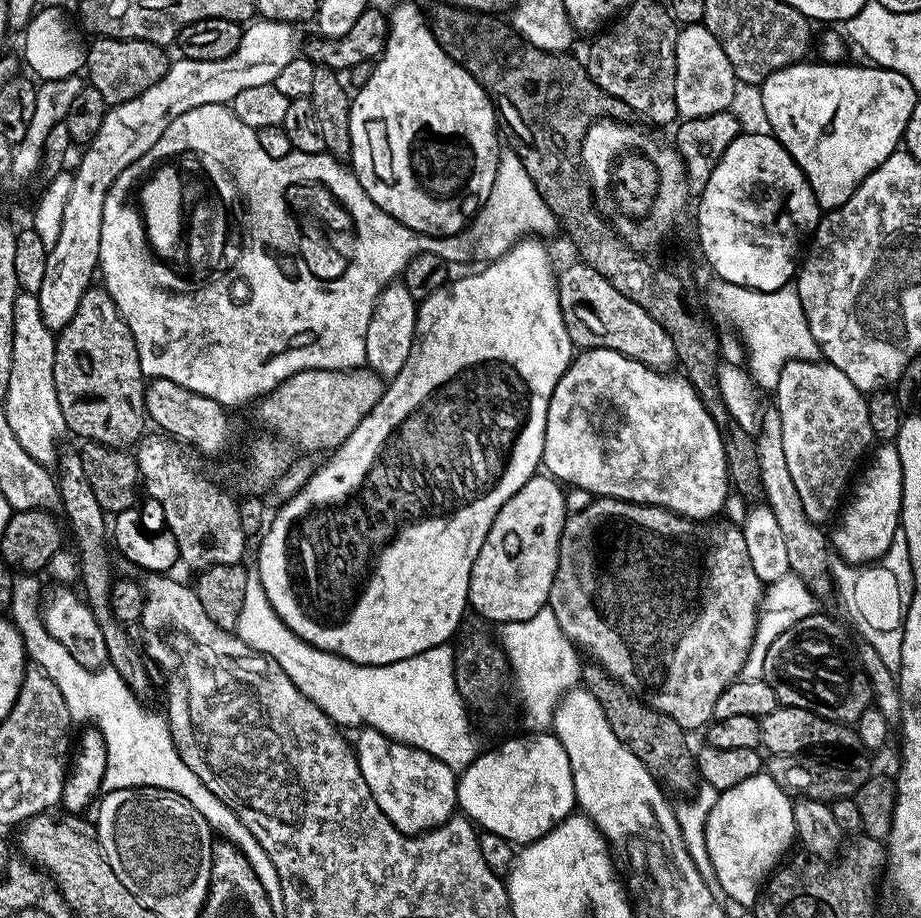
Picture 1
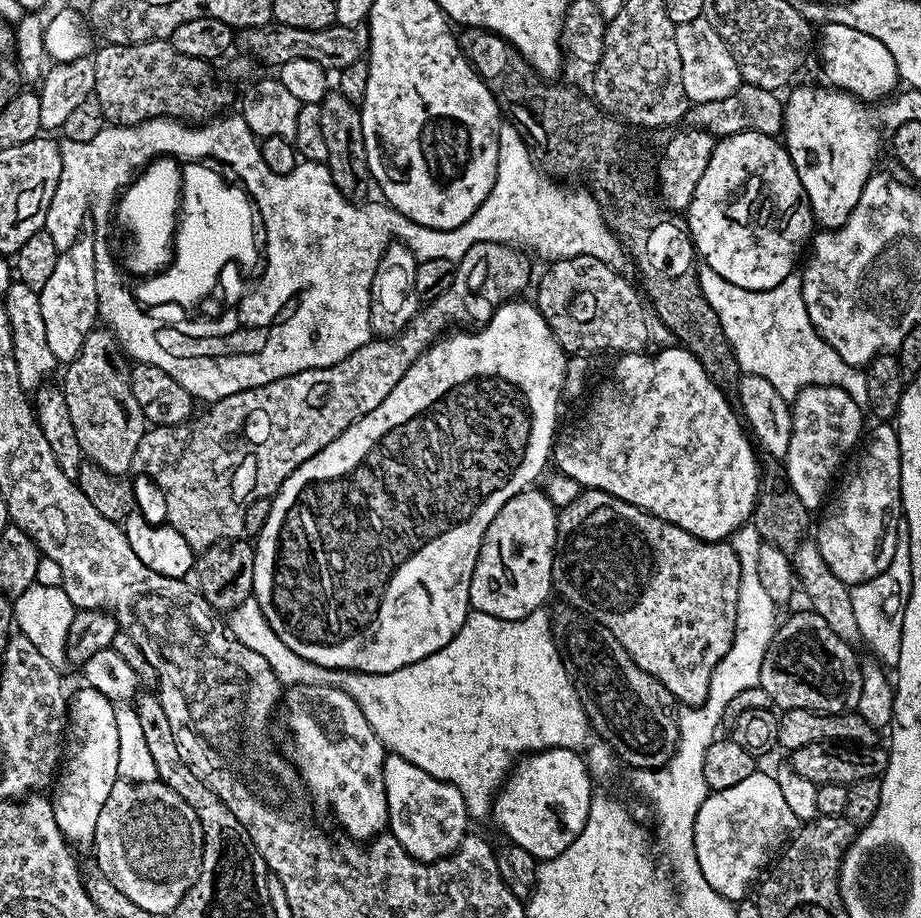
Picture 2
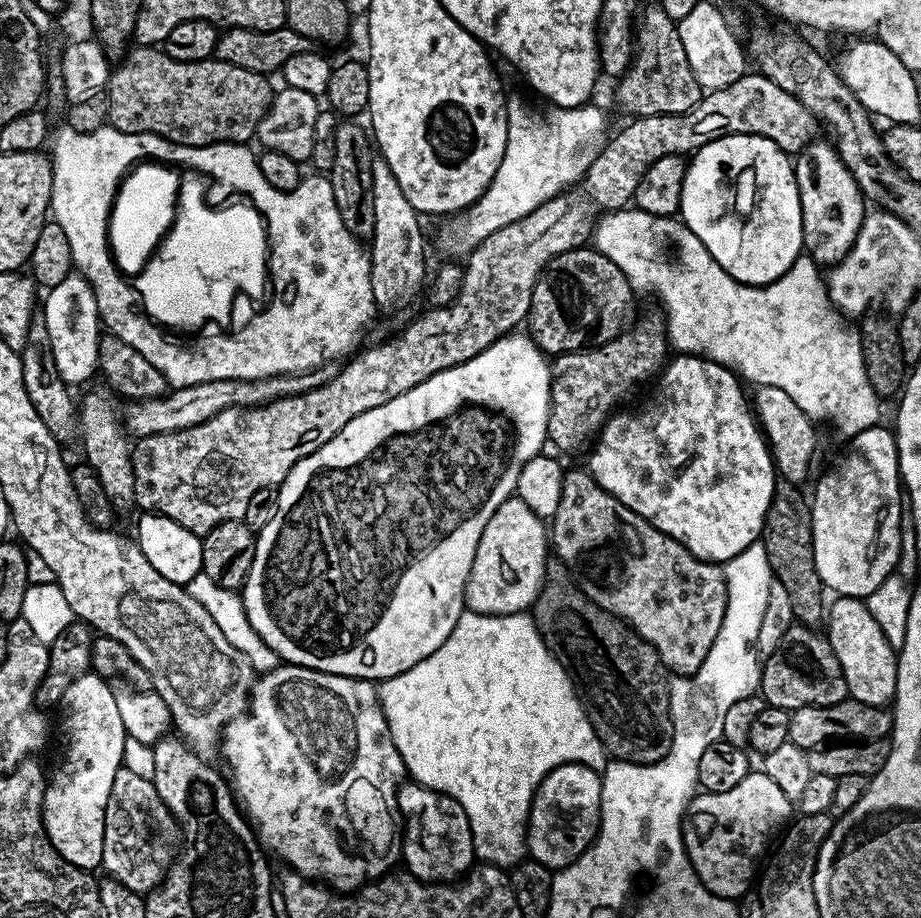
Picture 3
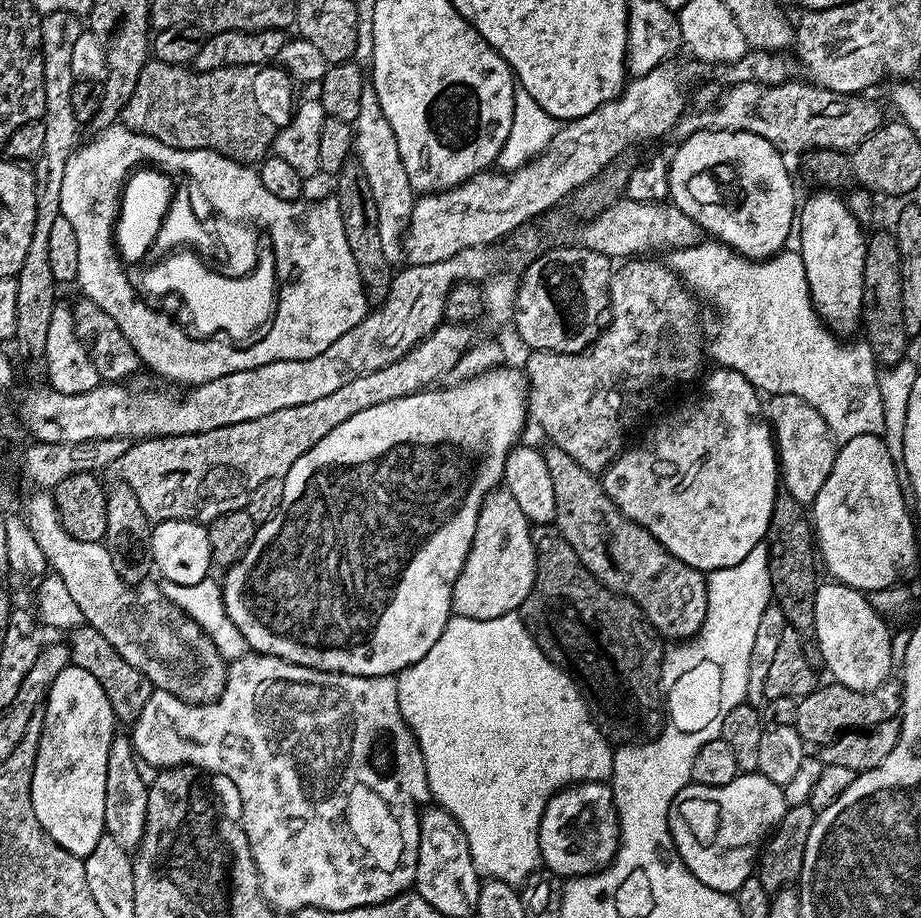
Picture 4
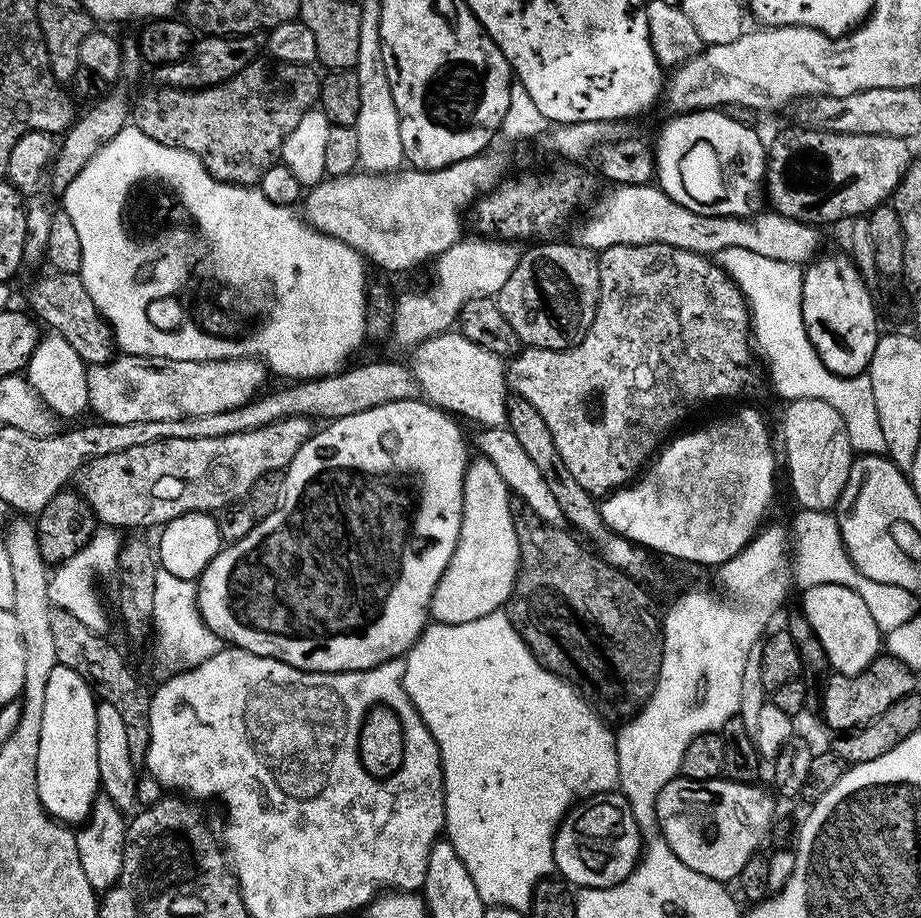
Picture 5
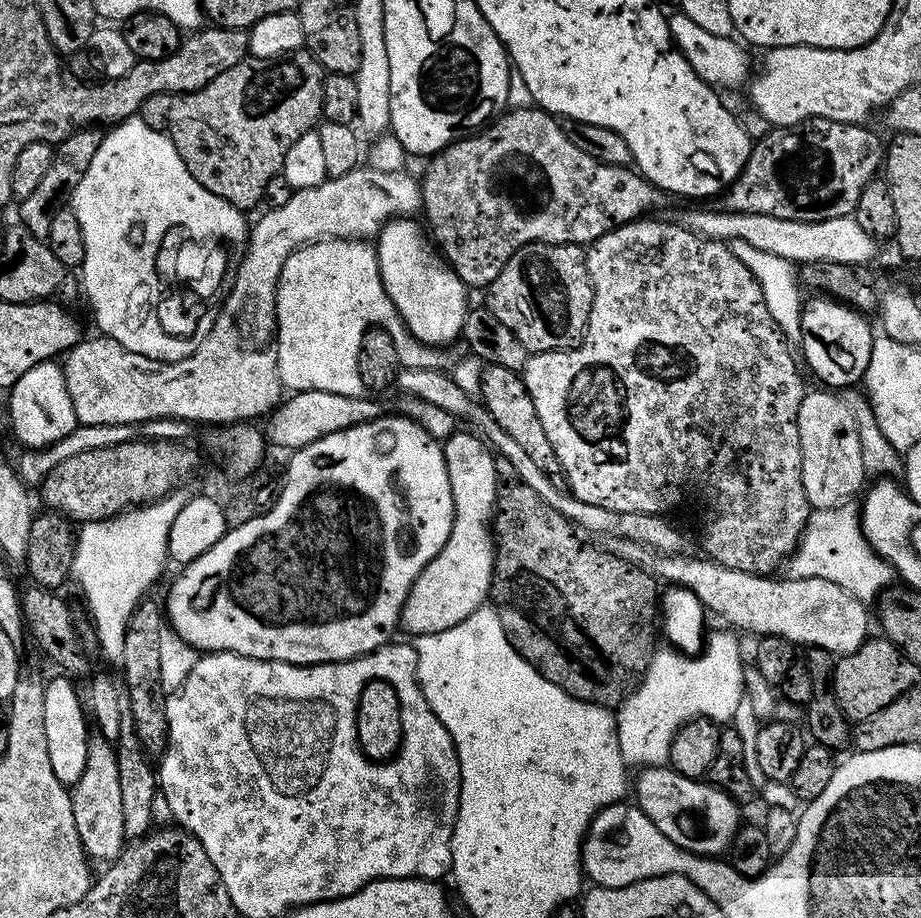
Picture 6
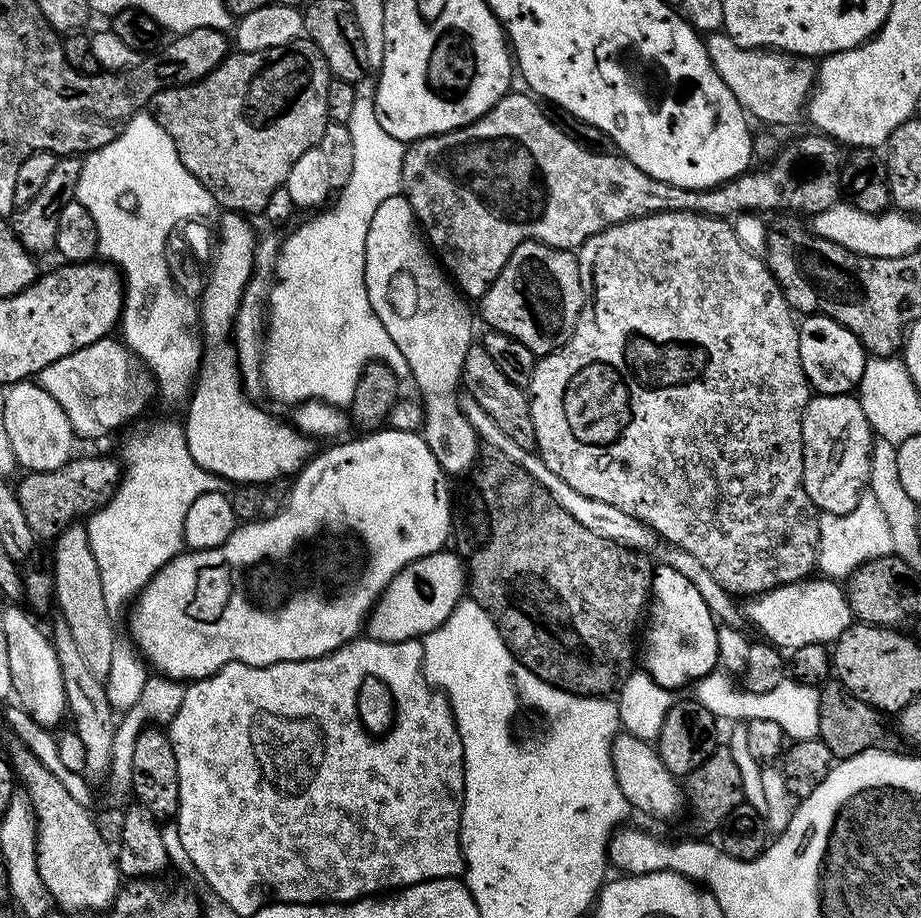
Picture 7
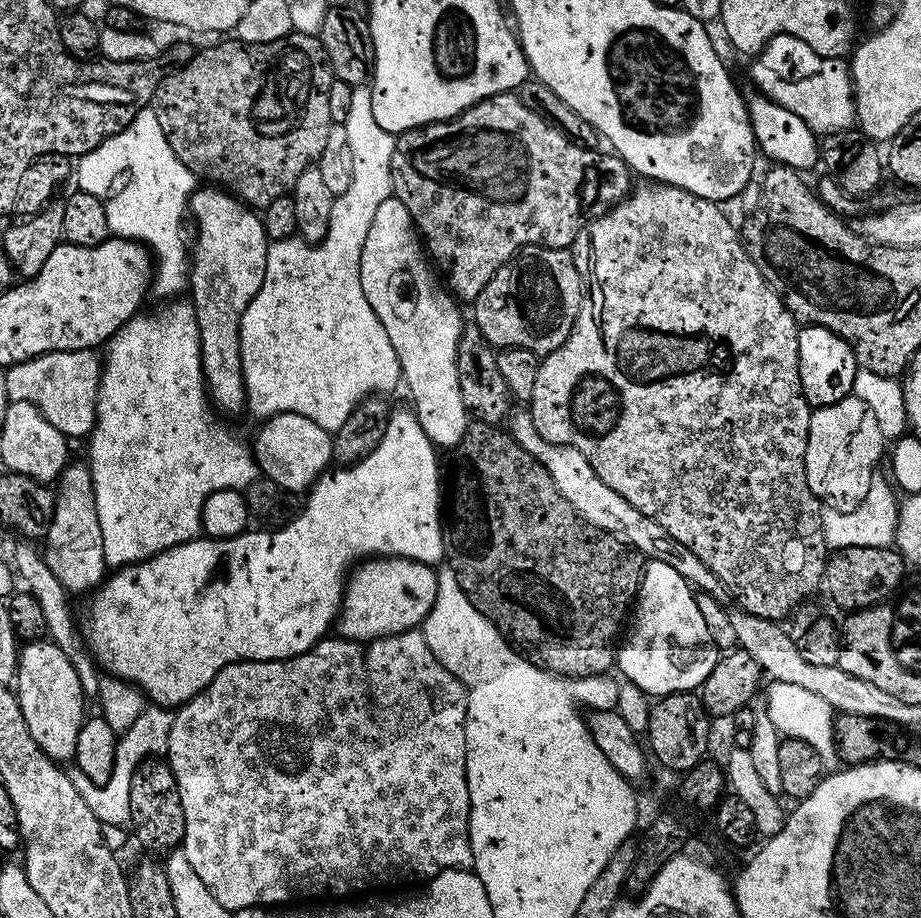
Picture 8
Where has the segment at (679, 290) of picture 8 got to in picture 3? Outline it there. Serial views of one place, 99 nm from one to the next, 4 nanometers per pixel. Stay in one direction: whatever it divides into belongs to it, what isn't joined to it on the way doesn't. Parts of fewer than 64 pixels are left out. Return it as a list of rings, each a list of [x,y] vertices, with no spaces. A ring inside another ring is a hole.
[[[640,320],[636,325],[608,340],[604,344],[585,347],[578,352],[565,352],[551,361],[552,401],[548,411],[548,440],[556,443],[564,452],[572,452],[583,444],[591,445],[608,417],[621,407],[620,404],[639,384],[655,377],[663,369],[670,356],[670,340],[663,323],[656,320]]]

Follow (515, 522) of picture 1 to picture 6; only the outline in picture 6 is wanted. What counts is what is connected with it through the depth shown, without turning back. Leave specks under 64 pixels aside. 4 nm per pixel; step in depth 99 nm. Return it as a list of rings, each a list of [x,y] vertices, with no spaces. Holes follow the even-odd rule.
[[[456,430],[442,444],[448,481],[452,487],[452,498],[456,502],[464,500],[464,512],[457,511],[455,513],[450,538],[410,586],[410,594],[400,611],[400,628],[403,631],[408,631],[409,637],[412,638],[426,634],[438,634],[442,630],[450,630],[450,626],[458,626],[458,622],[462,622],[467,616],[474,614],[474,610],[485,607],[492,590],[494,536],[490,531],[490,521],[494,515],[498,491],[498,483],[496,484],[497,457],[494,455],[493,449],[479,435],[473,434],[471,431],[468,432]]]

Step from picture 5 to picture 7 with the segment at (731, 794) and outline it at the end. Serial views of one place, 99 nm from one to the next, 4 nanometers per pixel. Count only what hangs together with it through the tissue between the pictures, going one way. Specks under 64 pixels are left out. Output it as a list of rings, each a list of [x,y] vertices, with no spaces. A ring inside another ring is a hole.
[[[621,731],[612,742],[612,765],[618,790],[622,790],[629,809],[636,811],[637,808],[648,816],[668,820],[679,814],[680,807],[685,807],[681,785],[677,777],[673,776],[670,770],[666,770],[659,752],[656,751],[655,743]]]

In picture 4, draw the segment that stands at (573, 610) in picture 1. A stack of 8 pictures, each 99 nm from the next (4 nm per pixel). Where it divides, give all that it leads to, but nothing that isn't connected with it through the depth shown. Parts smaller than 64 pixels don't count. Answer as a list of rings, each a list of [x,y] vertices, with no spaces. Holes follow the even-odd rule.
[[[549,443],[547,447],[543,449],[543,453],[550,473],[550,483],[554,485],[554,527],[560,531],[562,538],[566,538],[566,542],[570,542],[582,566],[586,566],[586,570],[594,574],[599,584],[633,600],[661,637],[672,642],[681,642],[695,636],[706,618],[708,581],[705,573],[699,572],[694,566],[686,566],[686,562],[670,554],[670,550],[666,550],[666,546],[662,546],[662,542],[654,538],[654,534],[647,532],[641,524],[627,520],[606,494],[597,473],[582,470],[582,466],[578,466],[578,462],[574,462],[574,458],[570,458],[570,454],[566,454],[566,450],[562,450],[557,444]]]

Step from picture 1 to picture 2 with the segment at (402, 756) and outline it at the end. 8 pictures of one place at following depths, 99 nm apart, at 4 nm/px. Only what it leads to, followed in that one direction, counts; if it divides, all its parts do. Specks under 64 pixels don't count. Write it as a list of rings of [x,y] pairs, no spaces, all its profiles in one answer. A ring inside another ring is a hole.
[[[391,754],[385,755],[382,778],[388,803],[387,831],[415,860],[429,864],[446,858],[469,835],[468,807],[449,780],[434,778],[426,770],[418,770],[414,762]]]

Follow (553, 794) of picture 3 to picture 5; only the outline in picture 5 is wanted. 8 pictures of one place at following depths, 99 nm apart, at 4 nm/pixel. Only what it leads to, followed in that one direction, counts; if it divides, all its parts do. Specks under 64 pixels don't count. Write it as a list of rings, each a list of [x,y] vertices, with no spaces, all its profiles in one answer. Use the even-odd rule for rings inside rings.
[[[619,790],[596,792],[579,801],[556,827],[552,843],[552,863],[555,871],[577,889],[609,888],[622,882],[635,870],[642,855],[640,827]]]

